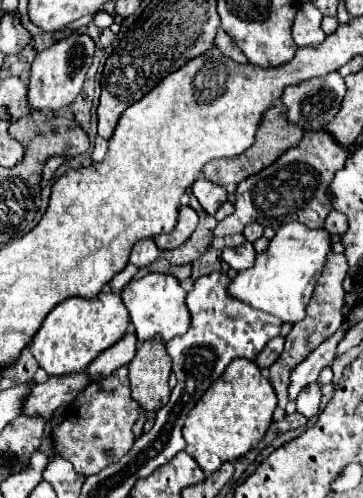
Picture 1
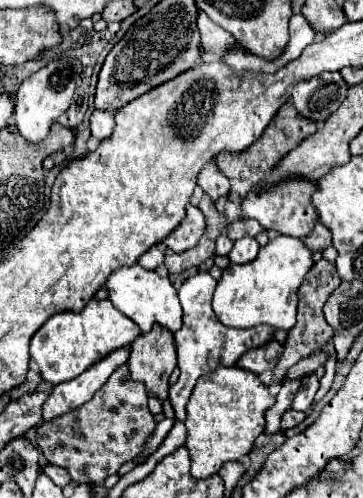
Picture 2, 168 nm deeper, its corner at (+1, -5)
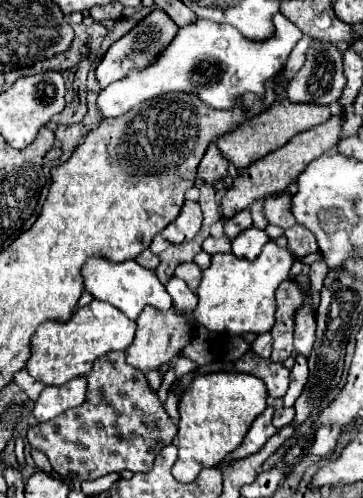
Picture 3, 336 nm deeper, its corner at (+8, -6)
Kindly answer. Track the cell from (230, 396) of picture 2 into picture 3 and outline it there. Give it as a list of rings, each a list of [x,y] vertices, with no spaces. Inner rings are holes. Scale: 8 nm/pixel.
[[[198,374],[180,398],[178,458],[172,466],[172,476],[178,482],[194,482],[200,470],[218,466],[234,448],[240,446],[256,416],[266,410],[266,396],[264,382],[252,374]]]

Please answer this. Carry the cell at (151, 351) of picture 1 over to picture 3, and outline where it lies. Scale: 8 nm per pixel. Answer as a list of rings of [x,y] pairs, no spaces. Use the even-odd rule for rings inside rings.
[[[148,306],[144,308],[144,312],[140,312],[136,324],[138,324],[138,330],[136,330],[134,342],[126,350],[126,358],[128,358],[128,364],[132,364],[134,368],[140,368],[142,372],[158,370],[162,364],[170,362],[192,340],[192,324],[188,324],[188,320],[184,320],[184,316],[176,312],[176,308],[170,308],[168,312],[160,312],[158,308]]]

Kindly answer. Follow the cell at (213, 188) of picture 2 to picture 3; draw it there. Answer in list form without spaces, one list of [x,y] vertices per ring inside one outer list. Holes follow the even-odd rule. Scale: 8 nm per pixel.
[[[212,142],[212,144],[208,146],[208,150],[206,150],[206,154],[204,154],[200,166],[198,166],[198,176],[200,176],[204,182],[212,184],[212,182],[224,178],[226,172],[228,172],[228,160],[226,160],[226,158],[222,156],[222,152],[216,148],[216,142]]]

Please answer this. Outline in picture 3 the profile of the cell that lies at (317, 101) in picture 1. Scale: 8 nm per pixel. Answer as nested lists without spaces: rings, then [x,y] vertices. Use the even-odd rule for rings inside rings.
[[[312,40],[312,44],[306,50],[306,62],[298,70],[298,74],[288,84],[288,100],[290,102],[308,102],[308,104],[332,104],[340,98],[344,90],[346,78],[342,74],[342,52],[336,44],[326,40]]]

